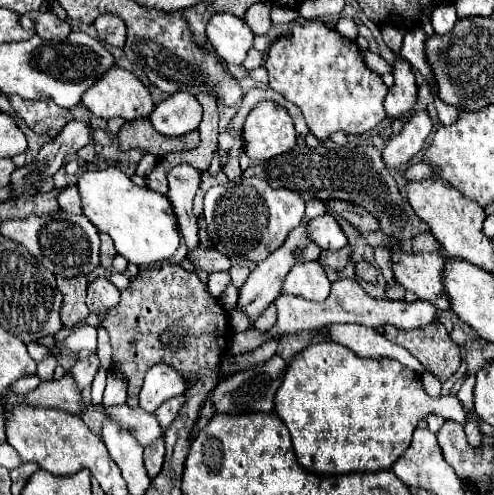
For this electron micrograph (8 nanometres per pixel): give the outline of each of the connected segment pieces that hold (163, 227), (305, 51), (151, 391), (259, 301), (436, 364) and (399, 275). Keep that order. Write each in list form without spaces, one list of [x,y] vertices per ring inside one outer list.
[[[118,167],[102,171],[86,171],[78,175],[78,191],[82,211],[92,225],[112,237],[116,251],[136,265],[152,265],[170,259],[180,245],[176,219],[172,217],[170,203],[164,195],[146,187],[134,185]]]
[[[324,21],[296,25],[292,37],[276,39],[264,67],[270,87],[302,109],[310,131],[322,141],[334,131],[352,135],[368,133],[386,119],[382,103],[388,87],[382,77],[366,67],[354,41],[342,37]]]
[[[158,363],[158,365],[150,367],[144,377],[144,385],[138,395],[140,407],[148,413],[154,413],[170,397],[184,395],[188,385],[190,385],[188,379],[182,377],[176,369],[172,369],[170,365]]]
[[[302,221],[296,229],[292,229],[284,241],[284,245],[280,249],[276,249],[276,253],[272,253],[270,257],[266,257],[264,261],[260,261],[256,265],[256,269],[250,273],[250,277],[246,279],[244,287],[240,289],[240,299],[238,299],[238,307],[242,307],[250,321],[254,323],[258,319],[258,315],[268,307],[272,305],[278,295],[280,295],[280,287],[282,287],[282,281],[286,277],[286,273],[292,269],[292,265],[296,263],[304,263],[304,261],[310,261],[314,259],[312,255],[320,255],[320,247],[308,237],[308,221]]]
[[[440,321],[414,331],[386,325],[386,339],[406,347],[440,381],[446,381],[460,367],[460,347],[456,341],[452,341],[450,333]]]
[[[398,241],[390,245],[390,251],[392,251],[392,267],[396,281],[402,283],[404,289],[414,291],[418,299],[436,305],[436,309],[450,311],[450,301],[442,285],[448,259],[438,251],[420,253],[420,255],[400,253]]]

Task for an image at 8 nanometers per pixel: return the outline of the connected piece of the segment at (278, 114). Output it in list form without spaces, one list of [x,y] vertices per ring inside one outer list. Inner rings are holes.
[[[260,101],[244,123],[244,151],[254,161],[286,153],[296,145],[296,131],[288,111],[274,101]]]

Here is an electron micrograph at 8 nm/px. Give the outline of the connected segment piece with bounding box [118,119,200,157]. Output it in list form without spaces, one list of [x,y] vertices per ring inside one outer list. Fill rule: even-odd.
[[[140,119],[140,121],[128,121],[120,129],[118,141],[122,149],[136,147],[156,157],[164,157],[164,153],[194,149],[200,143],[200,135],[198,131],[192,131],[186,137],[164,137],[162,133],[156,133],[156,129],[152,129],[150,119]]]

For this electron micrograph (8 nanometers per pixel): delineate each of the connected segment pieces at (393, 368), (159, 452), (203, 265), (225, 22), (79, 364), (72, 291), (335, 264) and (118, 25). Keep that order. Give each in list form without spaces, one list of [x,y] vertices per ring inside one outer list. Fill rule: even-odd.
[[[330,339],[312,343],[304,351],[294,355],[286,369],[284,381],[274,397],[274,403],[278,417],[286,423],[292,435],[298,463],[318,475],[344,475],[356,471],[390,469],[392,463],[408,449],[412,441],[412,431],[416,429],[420,419],[436,413],[444,419],[454,419],[460,425],[466,425],[464,415],[468,413],[468,409],[460,403],[456,395],[446,395],[438,399],[428,397],[422,389],[420,377],[402,363],[388,357],[358,357],[352,349]]]
[[[160,437],[160,441],[156,441],[156,445],[146,447],[144,463],[146,463],[150,477],[156,477],[156,473],[160,473],[162,463],[164,463],[164,437]]]
[[[202,245],[198,249],[200,249],[200,253],[196,253],[196,257],[194,257],[194,259],[198,259],[198,265],[194,265],[196,271],[228,271],[232,267],[232,261],[228,255],[220,253],[216,249],[208,251]]]
[[[232,13],[212,15],[206,25],[206,35],[212,49],[228,65],[242,65],[254,41],[254,33],[246,21],[234,17]]]
[[[92,353],[88,359],[76,361],[76,365],[70,369],[70,373],[74,375],[78,387],[84,389],[84,387],[92,385],[94,377],[96,377],[96,373],[98,373],[98,367],[100,367],[100,359],[98,359],[96,353]]]
[[[58,277],[58,287],[64,295],[64,307],[62,307],[62,323],[64,327],[72,329],[76,327],[78,323],[82,323],[90,311],[84,303],[84,297],[86,297],[86,277],[72,277],[72,279],[64,279],[64,277]]]
[[[346,245],[344,249],[340,251],[328,251],[328,253],[322,253],[320,259],[324,261],[326,267],[330,267],[332,271],[340,271],[348,265],[350,261],[350,255],[352,255],[352,245]]]
[[[104,13],[100,15],[96,21],[94,21],[94,27],[98,31],[98,35],[114,45],[114,47],[124,47],[124,41],[126,41],[126,25],[120,17],[112,15],[112,13]]]

